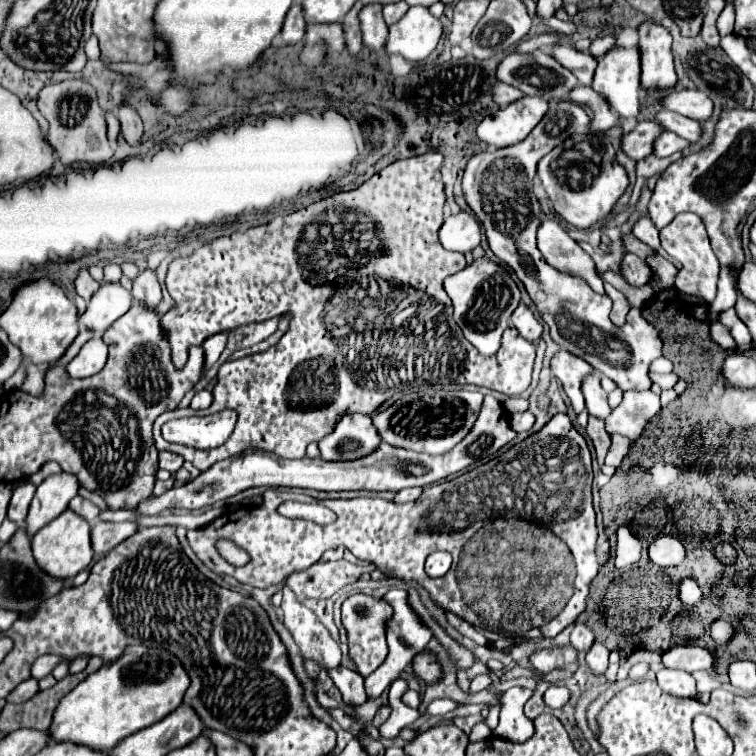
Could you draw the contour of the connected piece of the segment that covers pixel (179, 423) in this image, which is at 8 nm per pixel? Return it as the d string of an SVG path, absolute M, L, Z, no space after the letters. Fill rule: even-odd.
M220 410L212 416L184 418L168 422L164 426L164 438L168 442L180 442L196 448L214 448L220 446L236 426L234 410Z

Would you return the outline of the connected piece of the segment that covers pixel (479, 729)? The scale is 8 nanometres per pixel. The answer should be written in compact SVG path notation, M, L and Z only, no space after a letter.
M481 722L473 727L468 737L471 742L479 742L490 738L491 734L493 734L492 730L484 722Z

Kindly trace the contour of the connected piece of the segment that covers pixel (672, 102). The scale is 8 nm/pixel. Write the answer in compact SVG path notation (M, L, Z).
M680 90L680 92L670 92L664 98L664 108L688 116L692 120L708 120L712 116L714 104L700 90Z

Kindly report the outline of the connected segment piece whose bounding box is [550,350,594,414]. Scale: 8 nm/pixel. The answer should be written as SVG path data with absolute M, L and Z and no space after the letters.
M560 350L560 352L552 358L550 368L552 368L552 374L562 382L564 392L568 394L574 412L580 414L585 410L585 399L584 396L582 396L582 380L584 380L586 376L590 376L594 368L592 368L586 360L576 358L576 356L574 356L572 352L568 352L568 350Z

